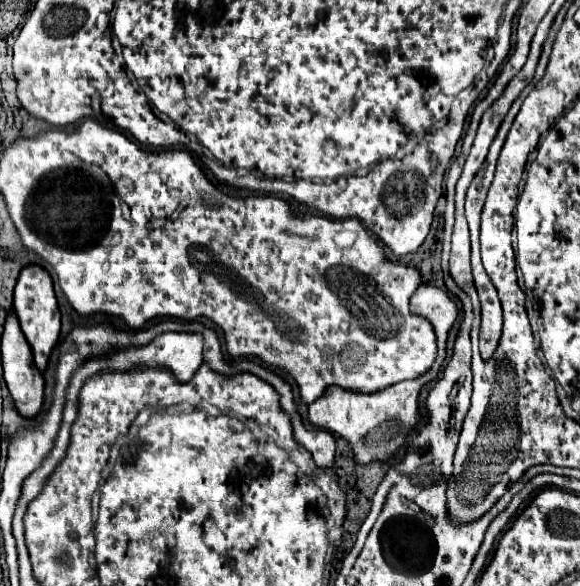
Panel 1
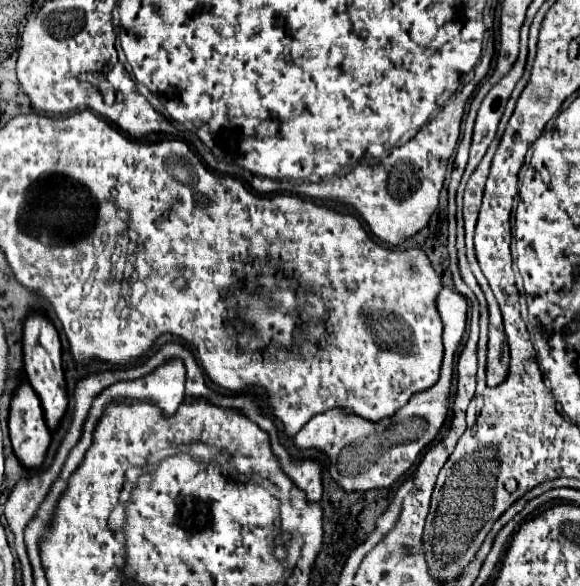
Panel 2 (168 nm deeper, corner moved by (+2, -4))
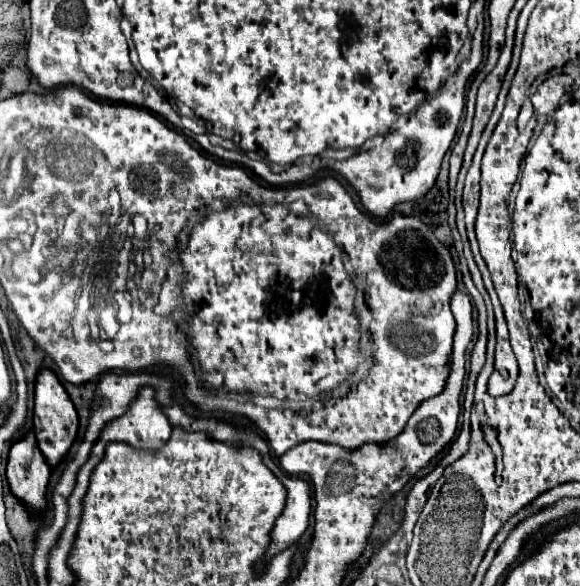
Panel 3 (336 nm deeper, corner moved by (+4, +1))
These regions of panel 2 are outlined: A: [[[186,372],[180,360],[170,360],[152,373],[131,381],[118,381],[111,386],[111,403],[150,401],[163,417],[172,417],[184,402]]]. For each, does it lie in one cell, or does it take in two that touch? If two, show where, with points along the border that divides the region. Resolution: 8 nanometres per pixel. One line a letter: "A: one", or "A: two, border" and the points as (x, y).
A: one

